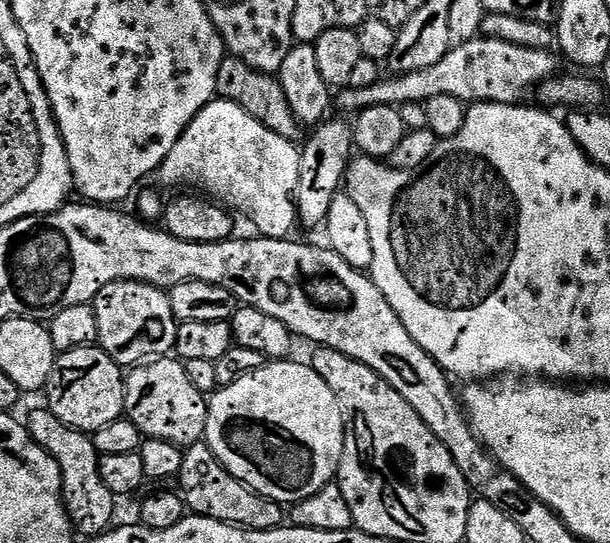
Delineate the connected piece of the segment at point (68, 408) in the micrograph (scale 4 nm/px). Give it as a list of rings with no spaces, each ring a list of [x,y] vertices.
[[[100,346],[76,348],[54,359],[53,373],[47,385],[50,412],[67,426],[81,432],[95,433],[103,426],[122,419],[125,411],[125,376],[123,370]]]

